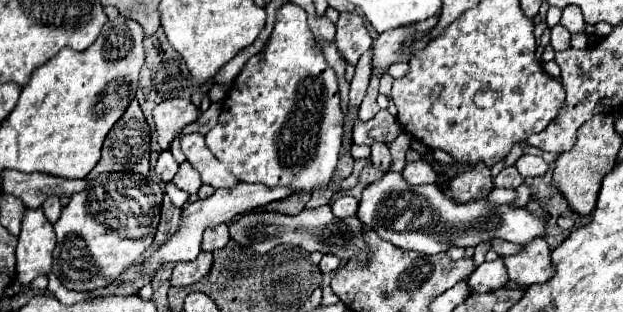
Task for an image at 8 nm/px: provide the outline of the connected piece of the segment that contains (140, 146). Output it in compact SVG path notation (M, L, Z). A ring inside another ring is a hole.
M137 99L131 101L123 117L113 125L109 135L105 137L103 143L103 153L99 163L93 169L93 175L99 173L117 173L117 171L135 171L141 175L149 175L149 125L143 117L143 111L137 103Z

